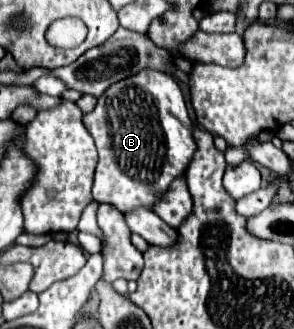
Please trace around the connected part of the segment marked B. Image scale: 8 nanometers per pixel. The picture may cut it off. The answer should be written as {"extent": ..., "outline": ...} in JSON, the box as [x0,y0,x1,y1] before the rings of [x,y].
{"extent":[84,70,196,214],"outline":[[[140,70],[140,74],[124,78],[124,82],[116,82],[116,86],[104,90],[94,110],[84,114],[84,126],[98,148],[92,196],[98,202],[114,204],[122,214],[142,204],[152,208],[152,202],[162,196],[168,184],[188,170],[188,162],[196,150],[192,138],[192,120],[188,116],[182,90],[170,74],[160,74],[160,70]]]}

